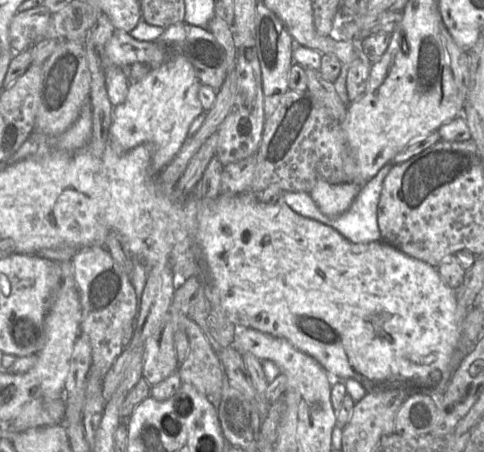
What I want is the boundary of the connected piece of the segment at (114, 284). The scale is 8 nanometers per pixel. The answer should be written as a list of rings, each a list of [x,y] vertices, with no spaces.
[[[104,246],[82,248],[70,260],[81,305],[80,332],[89,337],[92,369],[106,375],[123,350],[122,335],[138,312],[138,298],[130,276]]]

